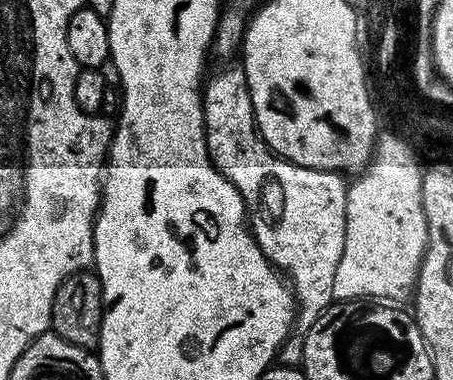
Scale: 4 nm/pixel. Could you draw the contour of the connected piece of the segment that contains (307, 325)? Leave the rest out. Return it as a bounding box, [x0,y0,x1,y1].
[202,64,348,335]

